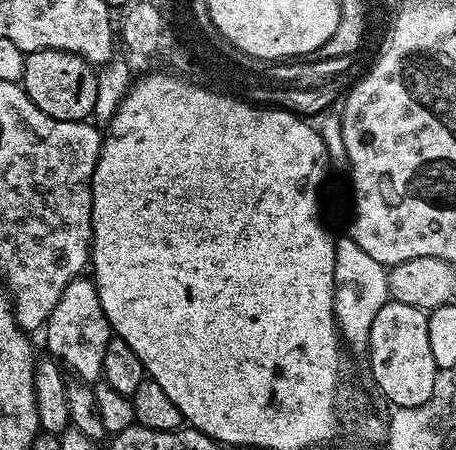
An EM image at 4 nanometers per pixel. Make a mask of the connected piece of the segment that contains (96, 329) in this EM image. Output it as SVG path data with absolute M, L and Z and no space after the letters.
M89 277L74 278L68 288L64 288L60 300L56 300L56 308L52 308L52 316L48 316L45 334L49 357L61 363L69 373L71 370L77 381L94 384L102 378L104 351L108 348L112 331L108 316L104 316L98 289Z

